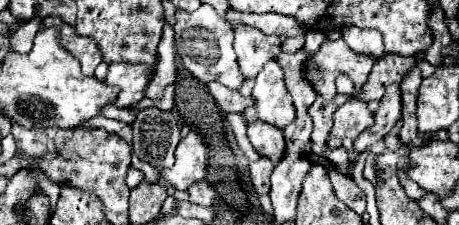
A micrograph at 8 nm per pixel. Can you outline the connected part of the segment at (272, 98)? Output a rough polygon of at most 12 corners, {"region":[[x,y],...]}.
{"region":[[267,62],[253,88],[245,120],[285,128],[295,106],[281,66]]}

